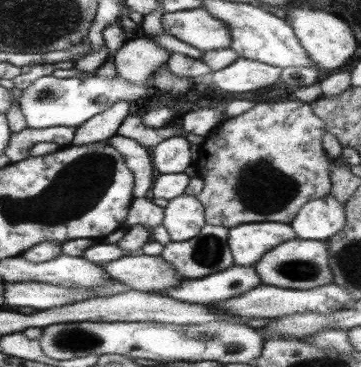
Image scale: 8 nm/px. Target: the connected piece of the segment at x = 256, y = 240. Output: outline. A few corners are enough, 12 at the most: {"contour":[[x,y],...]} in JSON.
{"contour":[[279,221],[228,228],[237,266],[255,266],[269,250],[297,239]]}

